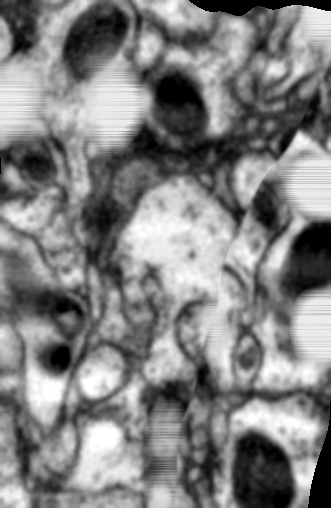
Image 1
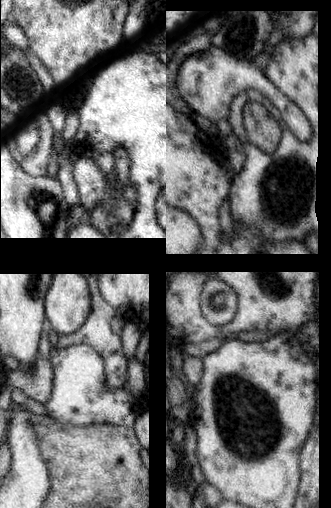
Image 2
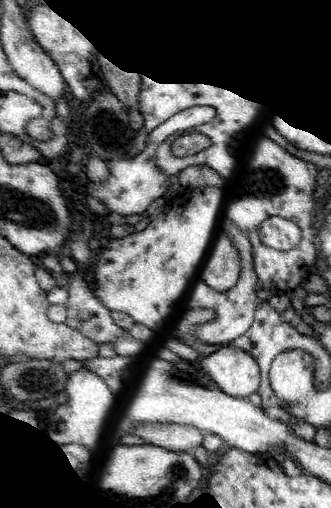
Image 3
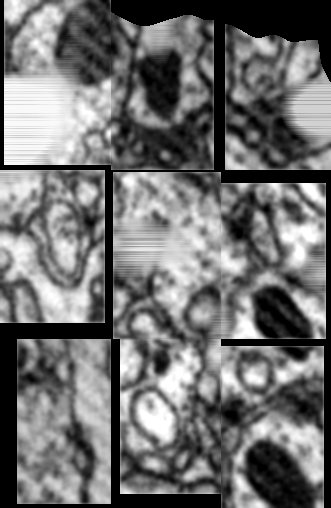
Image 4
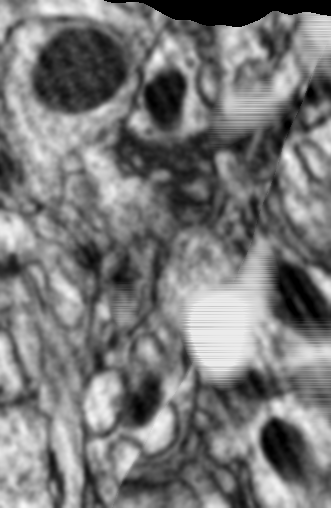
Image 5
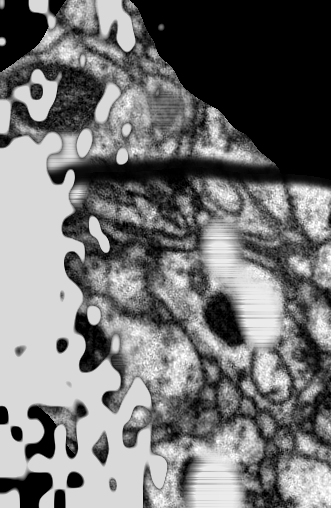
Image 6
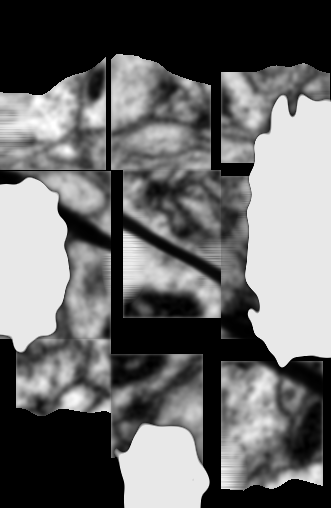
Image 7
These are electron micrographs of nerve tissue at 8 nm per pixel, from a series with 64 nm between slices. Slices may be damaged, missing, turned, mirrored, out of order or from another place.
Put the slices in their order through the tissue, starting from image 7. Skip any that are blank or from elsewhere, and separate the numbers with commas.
7, 6, 5, 4, 3, 2, 1

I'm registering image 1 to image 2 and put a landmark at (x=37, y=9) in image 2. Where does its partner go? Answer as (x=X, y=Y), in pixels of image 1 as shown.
(x=53, y=91)

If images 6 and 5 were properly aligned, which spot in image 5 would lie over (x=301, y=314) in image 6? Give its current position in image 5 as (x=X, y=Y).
(x=78, y=447)

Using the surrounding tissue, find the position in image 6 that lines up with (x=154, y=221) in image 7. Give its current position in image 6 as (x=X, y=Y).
(x=180, y=263)

